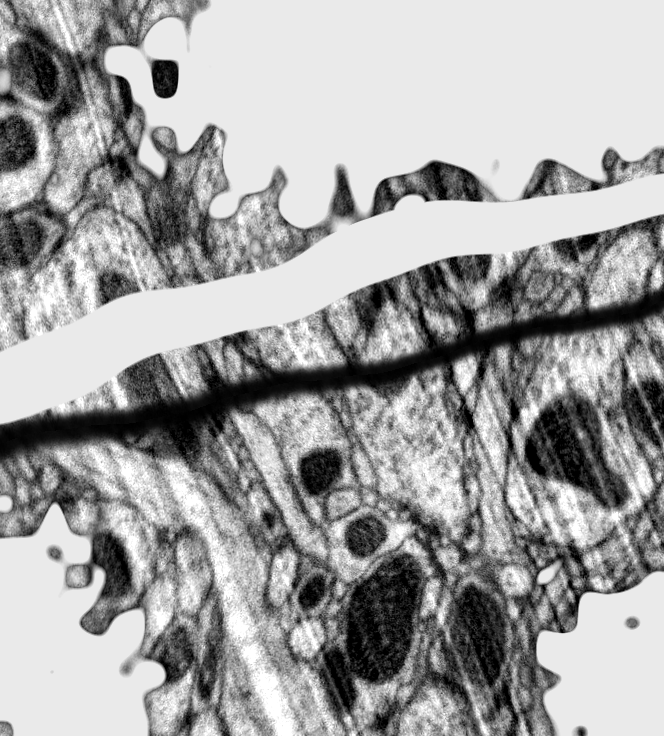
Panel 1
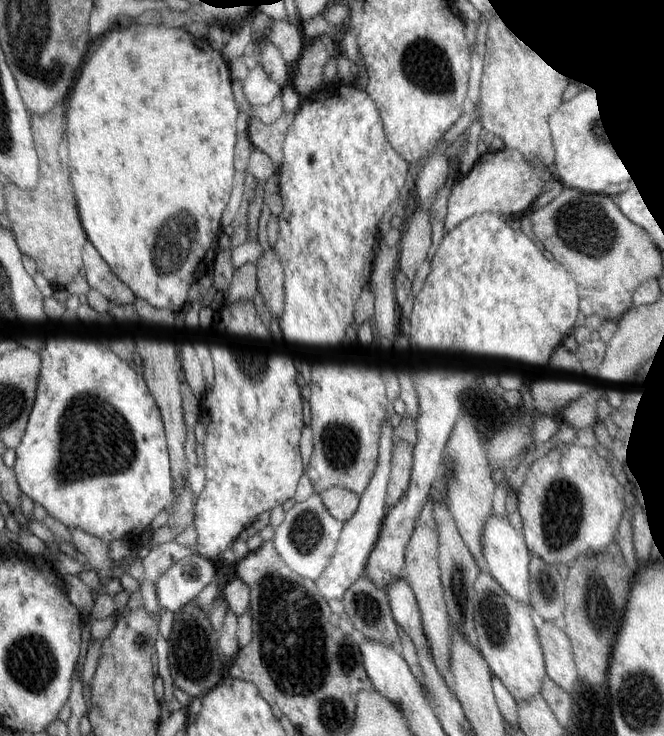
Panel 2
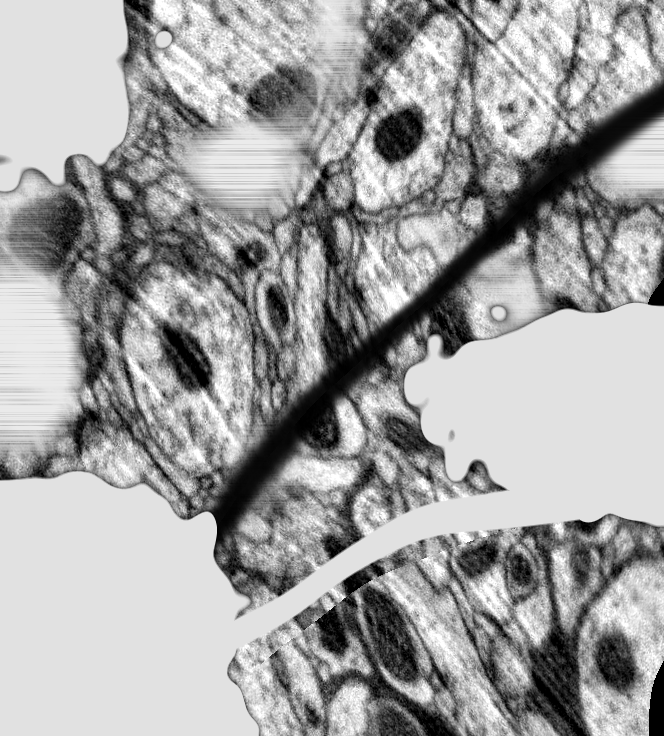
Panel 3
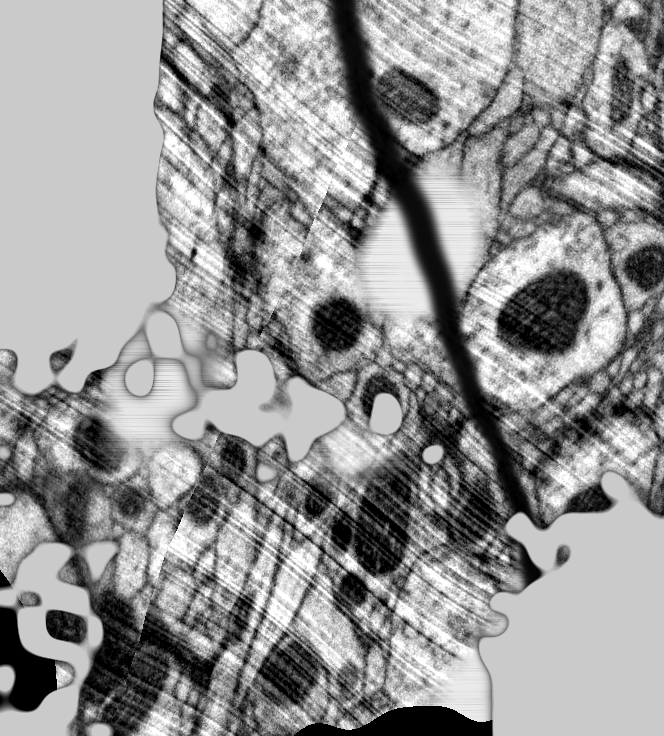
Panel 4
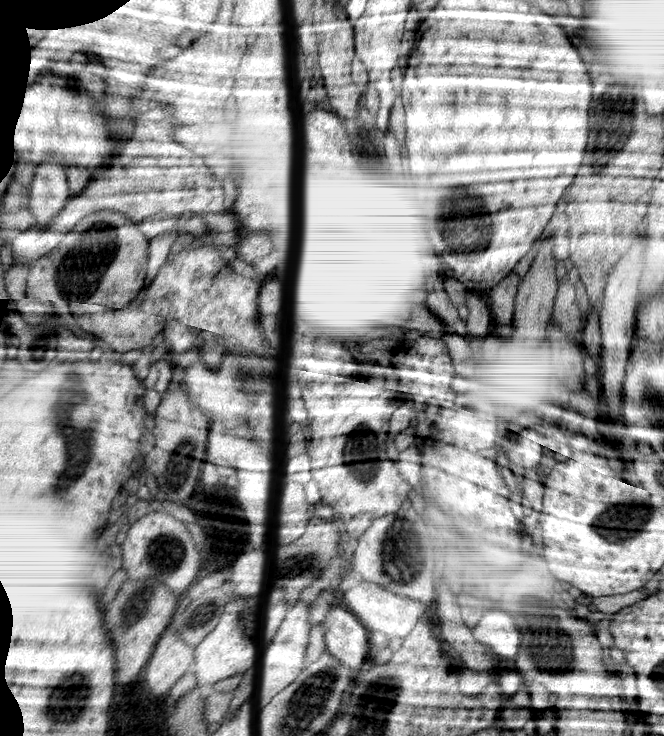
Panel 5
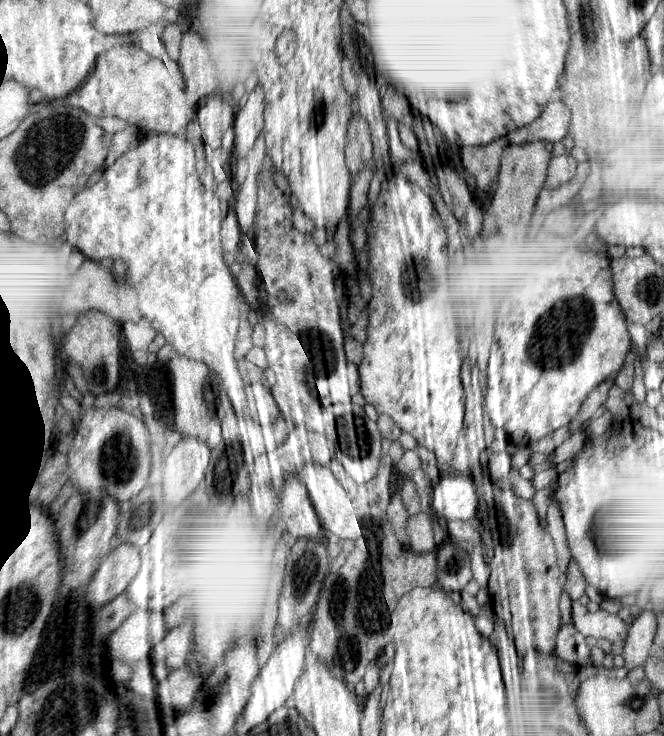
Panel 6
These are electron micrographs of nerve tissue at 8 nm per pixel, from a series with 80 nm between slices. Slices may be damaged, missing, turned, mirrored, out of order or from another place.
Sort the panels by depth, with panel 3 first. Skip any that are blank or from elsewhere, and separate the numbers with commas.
3, 5, 6, 4, 2, 1

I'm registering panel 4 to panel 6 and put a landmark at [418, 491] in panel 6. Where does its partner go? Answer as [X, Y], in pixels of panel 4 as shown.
[443, 437]

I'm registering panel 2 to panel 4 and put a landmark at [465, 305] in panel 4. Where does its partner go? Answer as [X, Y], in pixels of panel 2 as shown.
[162, 428]

